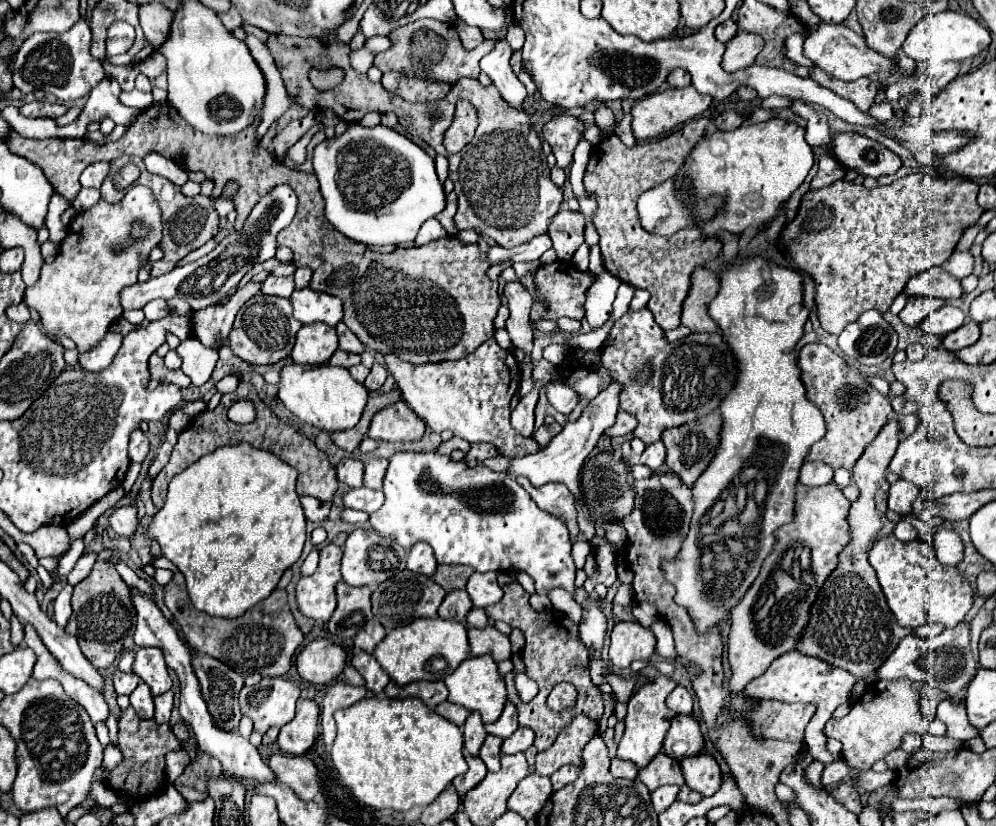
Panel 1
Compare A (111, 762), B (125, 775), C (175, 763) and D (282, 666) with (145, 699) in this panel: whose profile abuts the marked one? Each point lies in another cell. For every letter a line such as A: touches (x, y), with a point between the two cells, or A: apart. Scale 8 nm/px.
A: apart
B: touches (138, 715)
C: apart
D: apart

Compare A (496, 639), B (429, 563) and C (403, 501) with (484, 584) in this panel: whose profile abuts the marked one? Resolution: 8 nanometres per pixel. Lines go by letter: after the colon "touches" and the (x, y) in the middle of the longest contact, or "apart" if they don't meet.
A: apart
B: apart
C: touches (486, 571)

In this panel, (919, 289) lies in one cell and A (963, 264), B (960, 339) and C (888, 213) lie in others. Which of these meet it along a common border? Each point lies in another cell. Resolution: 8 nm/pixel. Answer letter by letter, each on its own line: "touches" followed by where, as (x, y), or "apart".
A: touches (949, 274)
B: apart
C: touches (918, 274)

